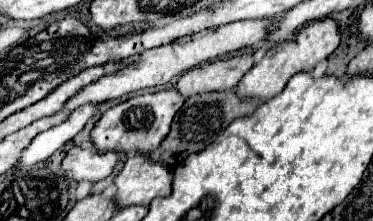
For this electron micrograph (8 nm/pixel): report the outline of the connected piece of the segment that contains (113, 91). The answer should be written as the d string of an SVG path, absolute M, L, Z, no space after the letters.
M241 20L241 22L233 22L233 24L223 24L221 28L215 28L207 34L195 36L187 42L173 42L173 44L165 44L161 48L151 48L149 52L143 52L139 58L133 60L133 64L117 70L115 74L107 74L101 80L85 86L77 96L73 96L67 104L65 110L73 110L81 104L87 102L105 102L111 98L123 98L125 94L143 90L143 88L153 88L153 86L163 86L167 84L173 76L179 76L203 62L211 62L223 54L247 48L257 44L259 40L265 38L265 30L267 30L267 20Z

